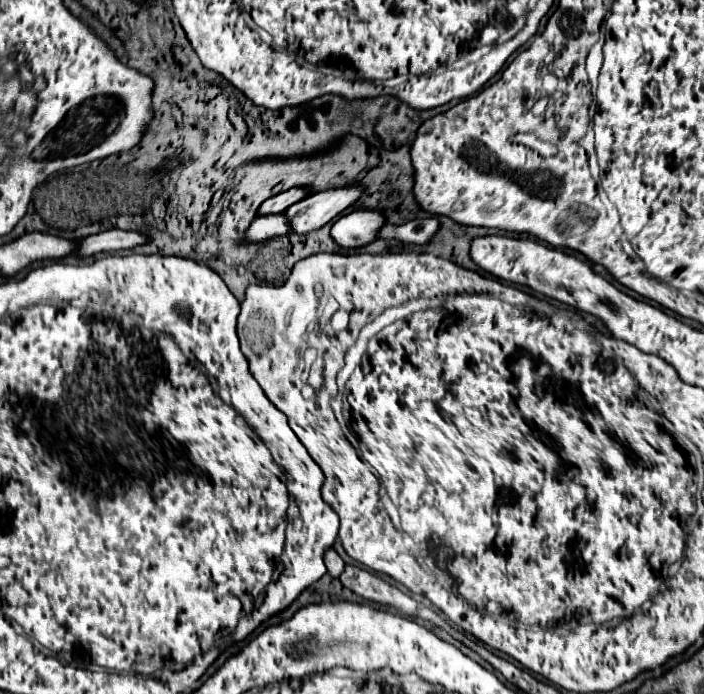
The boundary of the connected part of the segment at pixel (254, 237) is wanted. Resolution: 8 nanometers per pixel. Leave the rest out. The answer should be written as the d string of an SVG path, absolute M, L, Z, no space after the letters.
M283 213L257 217L245 233L245 243L259 243L259 241L267 241L271 237L287 235L287 233L289 233L289 227L287 227L287 219Z

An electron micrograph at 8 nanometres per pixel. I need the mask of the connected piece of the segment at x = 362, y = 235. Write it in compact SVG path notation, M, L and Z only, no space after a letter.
M351 211L349 215L339 217L331 227L331 237L339 247L345 249L357 249L371 241L375 241L377 229L385 225L385 219L381 213L375 211Z

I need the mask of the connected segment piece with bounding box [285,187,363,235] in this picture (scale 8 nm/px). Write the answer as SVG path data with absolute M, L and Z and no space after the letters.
M333 189L333 191L321 191L307 197L307 201L299 201L287 209L287 217L291 217L291 233L307 235L309 231L315 231L323 227L327 221L335 219L343 209L353 205L363 189Z

